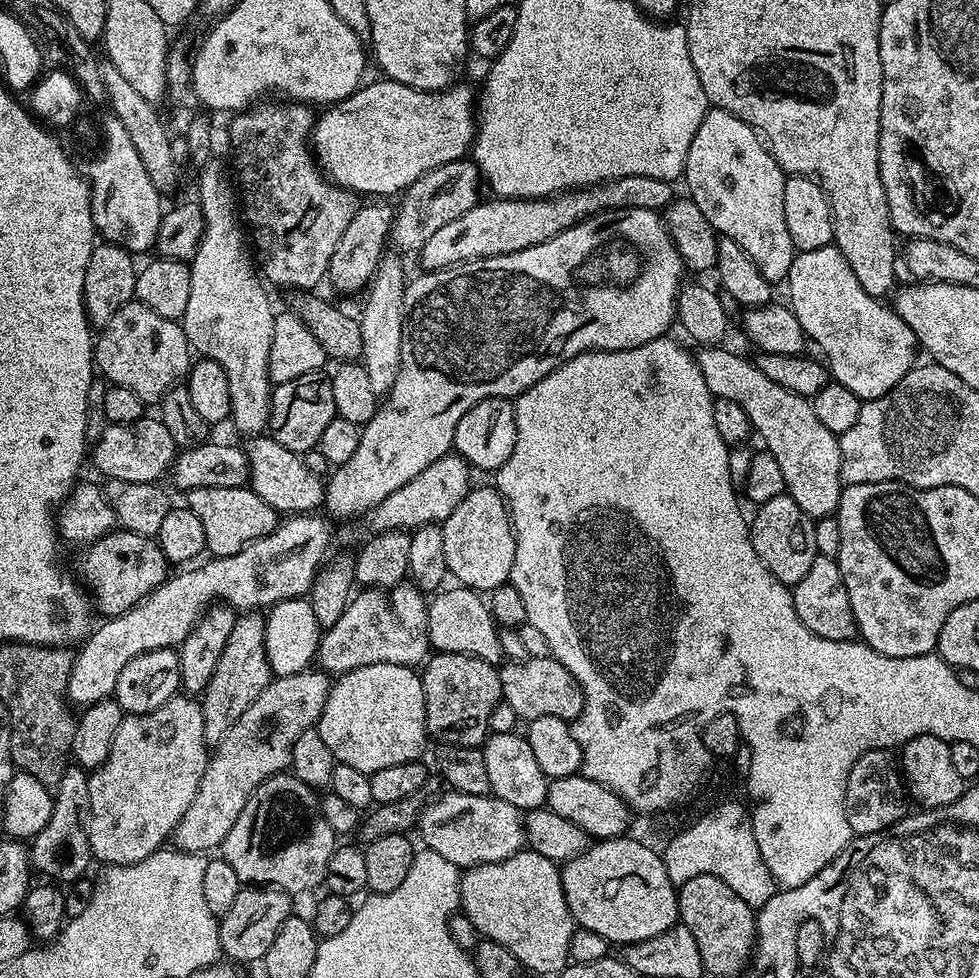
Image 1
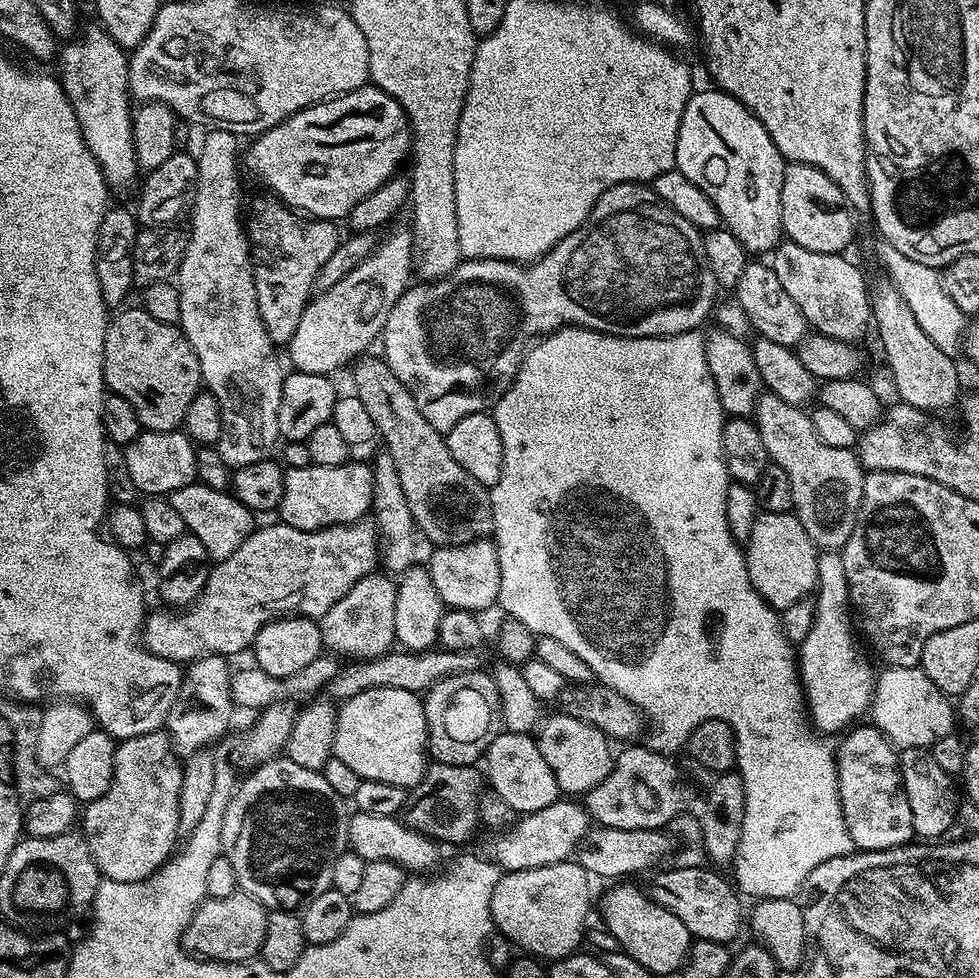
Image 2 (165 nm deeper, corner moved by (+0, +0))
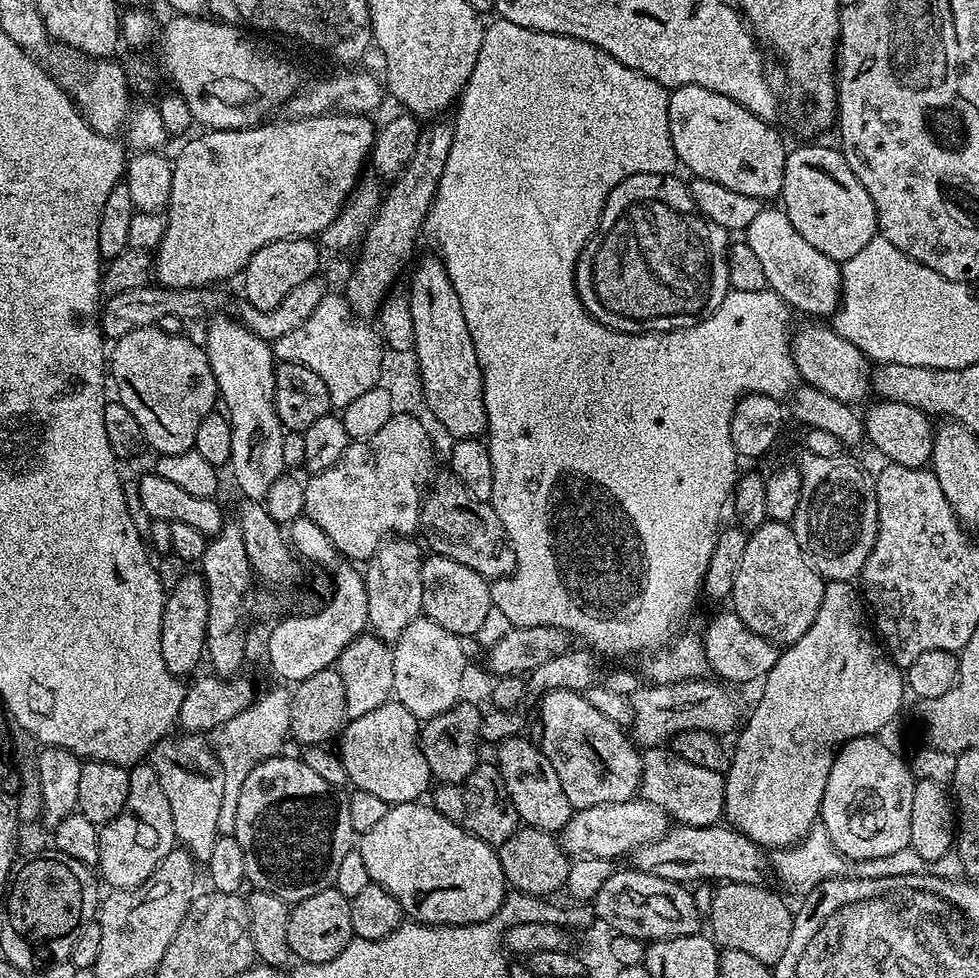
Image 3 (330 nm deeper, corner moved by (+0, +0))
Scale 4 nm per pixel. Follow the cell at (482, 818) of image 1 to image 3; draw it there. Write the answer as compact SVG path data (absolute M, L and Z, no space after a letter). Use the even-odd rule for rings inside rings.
M633 798L626 802L610 802L602 806L588 806L573 811L570 822L558 833L560 847L572 858L593 856L615 861L616 856L627 857L637 848L646 846L668 832L670 818L661 808L648 800Z

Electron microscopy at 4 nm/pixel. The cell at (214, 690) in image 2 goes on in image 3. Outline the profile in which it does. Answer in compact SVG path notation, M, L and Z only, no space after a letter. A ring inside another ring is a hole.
M184 734L177 742L176 748L168 738L165 738L152 749L150 763L154 774L158 774L158 783L170 802L170 814L174 818L174 830L179 847L185 848L197 862L207 862L211 852L214 850L214 842L220 835L218 830L218 814L222 811L222 789L226 782L224 771L220 765L220 759L216 757L215 751L210 747L203 735Z

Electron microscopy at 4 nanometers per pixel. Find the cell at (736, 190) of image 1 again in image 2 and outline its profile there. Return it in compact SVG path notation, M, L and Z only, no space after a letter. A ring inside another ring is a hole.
M719 90L712 92L693 91L686 102L686 110L682 114L682 122L678 126L678 146L676 147L676 167L714 206L718 206L718 214L723 227L742 242L742 246L750 254L756 252L771 253L781 243L784 227L782 226L782 178L784 177L784 156L774 146L770 134L766 134L766 126L758 122L758 118L749 108L742 106L738 98Z

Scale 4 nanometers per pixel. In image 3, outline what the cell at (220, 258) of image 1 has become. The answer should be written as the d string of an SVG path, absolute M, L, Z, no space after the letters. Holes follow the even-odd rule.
M216 314L211 317L212 325L208 328L206 351L208 353L208 361L210 362L210 370L216 379L216 391L218 393L219 403L222 405L223 411L226 413L230 426L232 427L230 430L230 458L228 459L228 464L230 465L230 469L232 468L232 480L236 483L237 490L241 492L239 495L245 500L263 501L265 494L270 490L270 486L274 486L274 482L278 482L278 478L285 475L286 472L284 463L282 462L282 438L286 429L278 418L278 410L274 402L274 378L276 377L277 361L274 359L273 345L269 341L258 338L258 334L251 332L245 324L241 324L239 320L233 318L231 315L228 315L229 317L224 315Z

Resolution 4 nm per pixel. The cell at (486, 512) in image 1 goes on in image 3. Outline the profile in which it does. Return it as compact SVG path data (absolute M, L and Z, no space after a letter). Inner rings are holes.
M435 554L429 555L427 559L423 561L422 566L422 608L423 615L430 617L434 622L438 622L438 626L442 626L442 630L450 630L450 634L454 634L455 636L461 638L469 638L468 636L472 636L476 631L479 630L480 627L483 626L484 623L488 620L488 615L493 615L494 609L492 606L492 590L489 584L489 581L485 580L482 574L478 574L474 570L470 570L470 566L462 566L462 562L454 562L454 558L446 558L445 556L438 556Z

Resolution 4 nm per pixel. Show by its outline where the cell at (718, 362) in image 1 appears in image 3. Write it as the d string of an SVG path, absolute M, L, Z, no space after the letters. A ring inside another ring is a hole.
M801 451L798 467L802 474L802 498L798 498L798 510L791 520L792 532L798 538L798 546L802 546L805 556L812 562L812 567L829 580L855 581L864 568L866 558L870 558L870 550L878 534L878 502L876 486L871 475L864 473L864 468L848 454L838 458L822 458L818 454Z

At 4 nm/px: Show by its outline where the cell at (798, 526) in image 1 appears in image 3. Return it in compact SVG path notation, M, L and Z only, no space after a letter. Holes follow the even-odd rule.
M767 519L746 542L746 555L742 557L738 579L734 582L730 608L754 634L777 646L787 646L798 642L798 638L810 630L818 606L822 606L825 583L824 577L805 556L802 546L798 546L791 523Z

